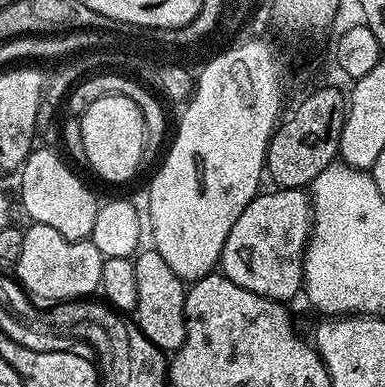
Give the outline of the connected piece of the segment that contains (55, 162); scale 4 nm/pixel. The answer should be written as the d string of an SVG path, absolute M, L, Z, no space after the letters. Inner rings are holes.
M39 148L29 152L18 169L19 207L20 204L24 207L25 214L29 216L27 219L31 223L51 226L58 230L58 234L62 234L62 238L89 239L94 230L98 199L96 200L95 194L80 181L79 174L71 168L73 165L63 155L60 157L58 153L51 152L48 148Z

